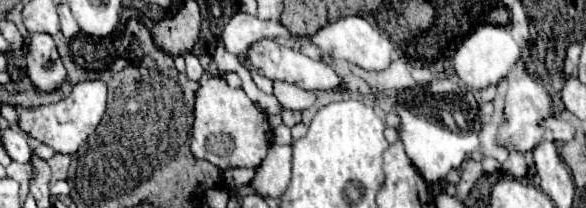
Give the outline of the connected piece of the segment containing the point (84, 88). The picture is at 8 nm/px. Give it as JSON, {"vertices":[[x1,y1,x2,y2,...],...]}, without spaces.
{"vertices":[[80,82,74,86,72,94,58,104,40,106,36,110,16,108,16,112,20,116,20,128,26,134,54,148,60,154,74,154,86,142,86,138,98,128,106,112,106,84,104,82]]}

